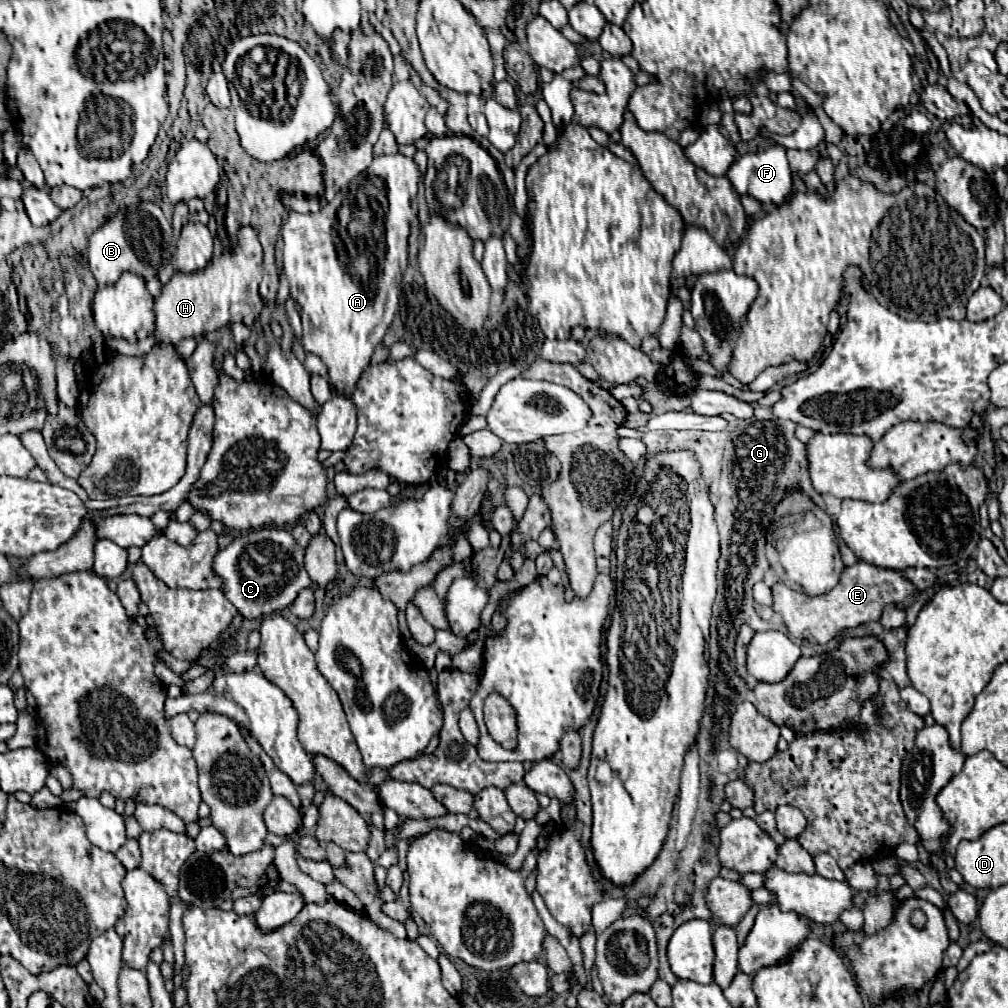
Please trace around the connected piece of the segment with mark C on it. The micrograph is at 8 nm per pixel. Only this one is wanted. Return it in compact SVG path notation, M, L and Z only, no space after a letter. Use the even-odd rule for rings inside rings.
M254 529L238 535L214 559L214 571L224 579L224 595L246 619L258 619L276 609L290 607L298 591L312 585L304 569L304 547L286 529ZM266 559L266 563L258 563Z

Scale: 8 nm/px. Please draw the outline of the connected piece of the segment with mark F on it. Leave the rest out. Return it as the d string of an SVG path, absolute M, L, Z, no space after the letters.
M770 145L764 151L758 153L748 153L742 155L740 159L736 159L730 169L726 171L728 181L732 183L732 189L742 197L742 195L750 195L762 203L782 203L792 187L792 171L786 159L786 147L782 145Z

